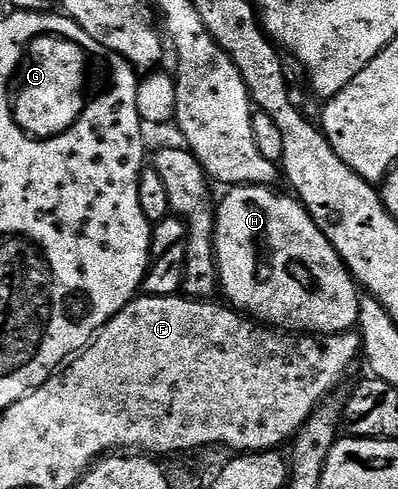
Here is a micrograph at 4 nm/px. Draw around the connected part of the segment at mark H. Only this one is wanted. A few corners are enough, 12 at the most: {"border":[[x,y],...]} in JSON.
{"border":[[295,195],[215,205],[218,288],[293,334],[357,327],[361,293]]}

